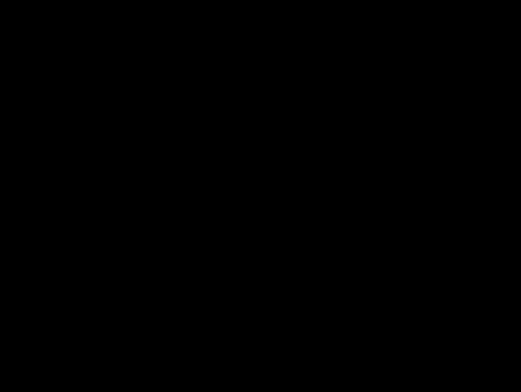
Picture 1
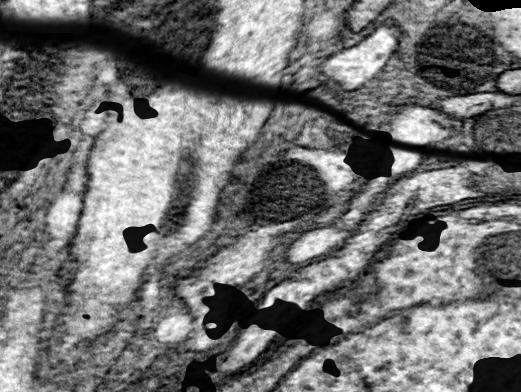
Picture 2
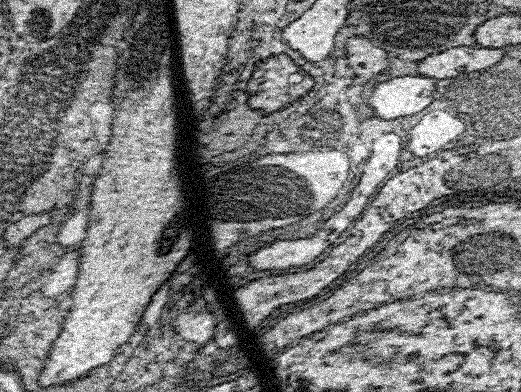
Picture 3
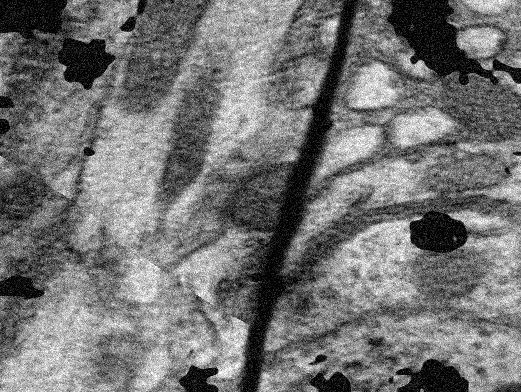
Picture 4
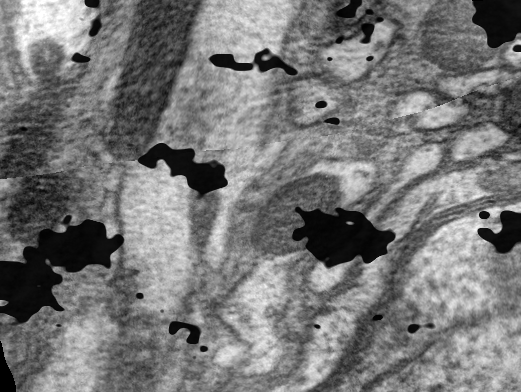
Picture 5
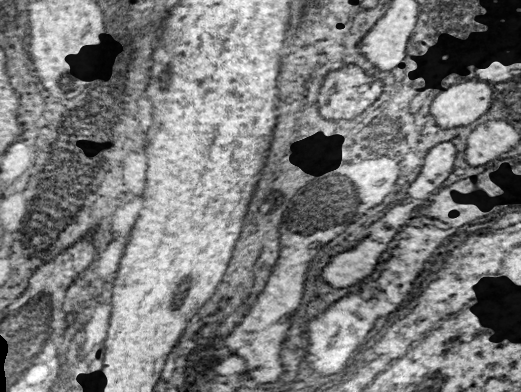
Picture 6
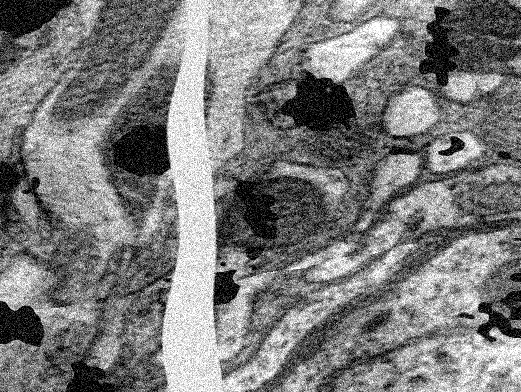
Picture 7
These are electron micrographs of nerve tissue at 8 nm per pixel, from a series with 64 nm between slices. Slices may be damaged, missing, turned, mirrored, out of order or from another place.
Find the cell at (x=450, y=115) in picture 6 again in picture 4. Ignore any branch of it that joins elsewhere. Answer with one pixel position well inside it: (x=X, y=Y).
(x=376, y=85)

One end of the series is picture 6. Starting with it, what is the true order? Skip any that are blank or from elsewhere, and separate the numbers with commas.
6, 3, 2, 5, 4, 7

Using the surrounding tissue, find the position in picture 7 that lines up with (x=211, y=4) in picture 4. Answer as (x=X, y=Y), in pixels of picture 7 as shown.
(x=172, y=25)

